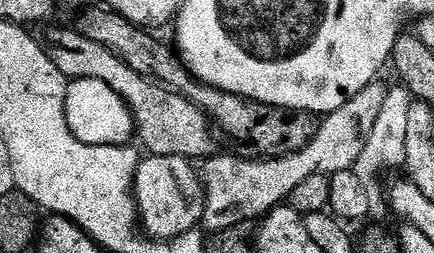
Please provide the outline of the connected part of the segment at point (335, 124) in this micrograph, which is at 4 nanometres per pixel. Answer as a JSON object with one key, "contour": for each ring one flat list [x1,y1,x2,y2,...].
{"contour":[[382,82,364,86,364,90,360,90,356,98,348,98,340,110,325,113,316,135,308,142,308,146,298,152,269,158,219,154,201,161,202,187,206,190,202,224,210,227,211,233,228,230,237,224,250,224,267,216,273,208,285,205,292,190,296,190,300,182,312,178,312,174,331,177,338,172,351,171,364,150,368,134,372,134,372,126,384,106,387,91,387,85,382,85]]}

